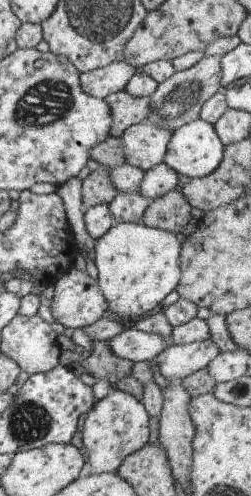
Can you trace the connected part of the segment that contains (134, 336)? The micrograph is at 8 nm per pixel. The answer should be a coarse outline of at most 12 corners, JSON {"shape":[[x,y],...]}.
{"shape":[[125,328],[107,343],[133,363],[152,361],[172,345],[160,335]]}

